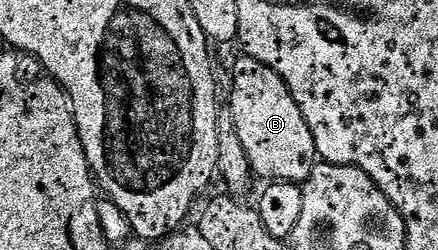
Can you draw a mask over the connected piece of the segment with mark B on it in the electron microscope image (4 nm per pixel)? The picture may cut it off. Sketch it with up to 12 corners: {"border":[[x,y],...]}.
{"border":[[257,58],[232,70],[235,133],[253,171],[304,184],[316,141]]}

